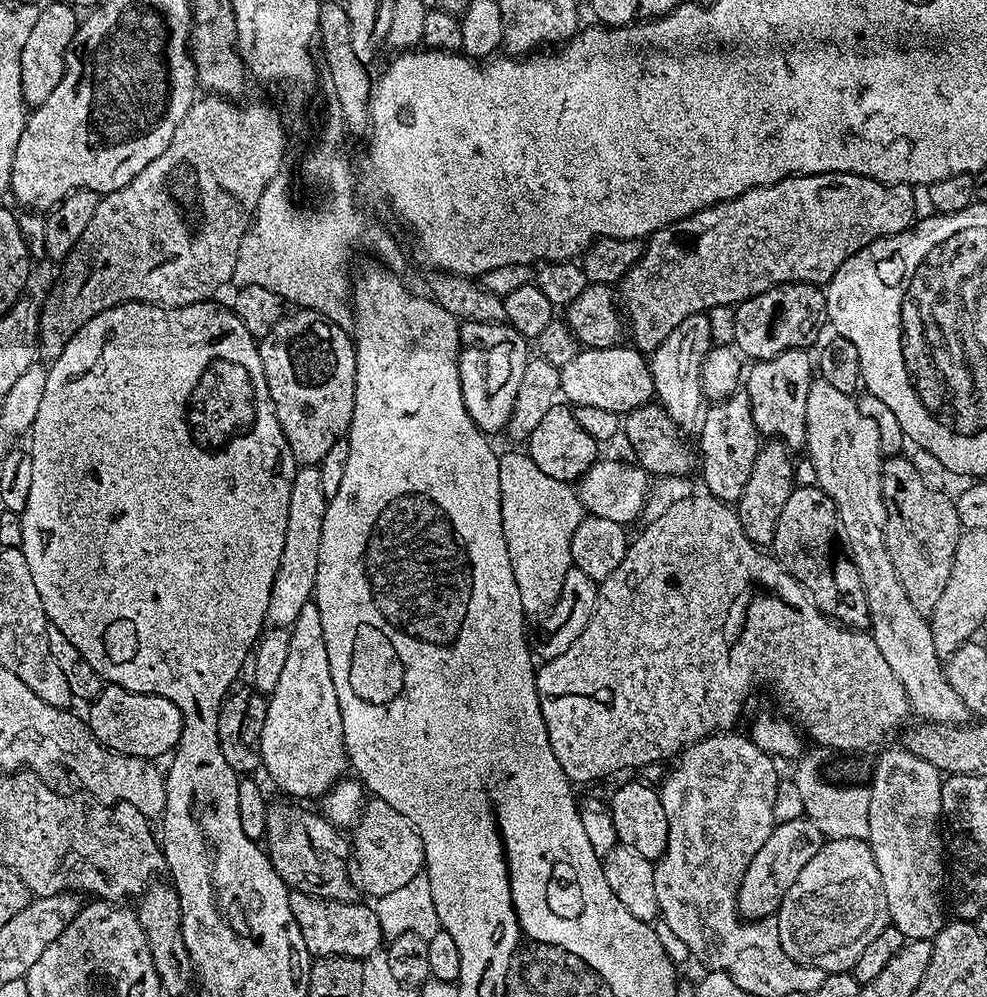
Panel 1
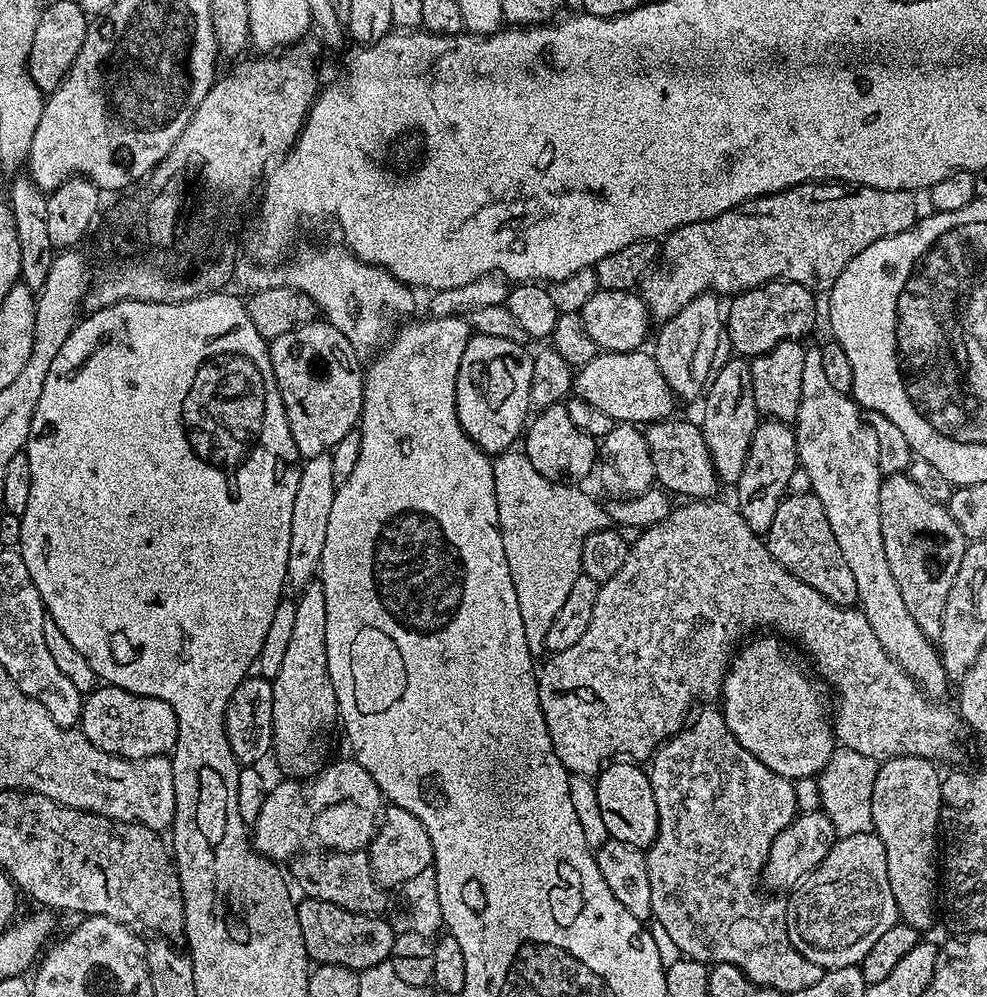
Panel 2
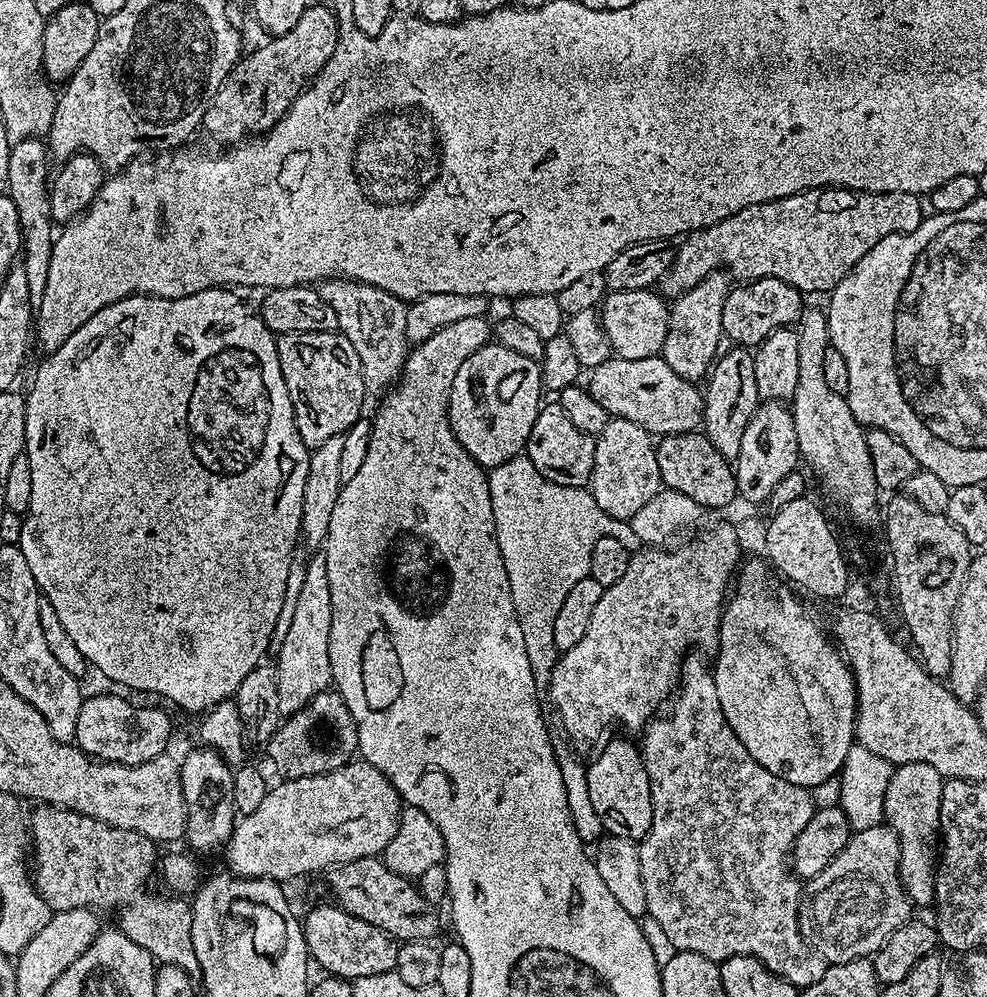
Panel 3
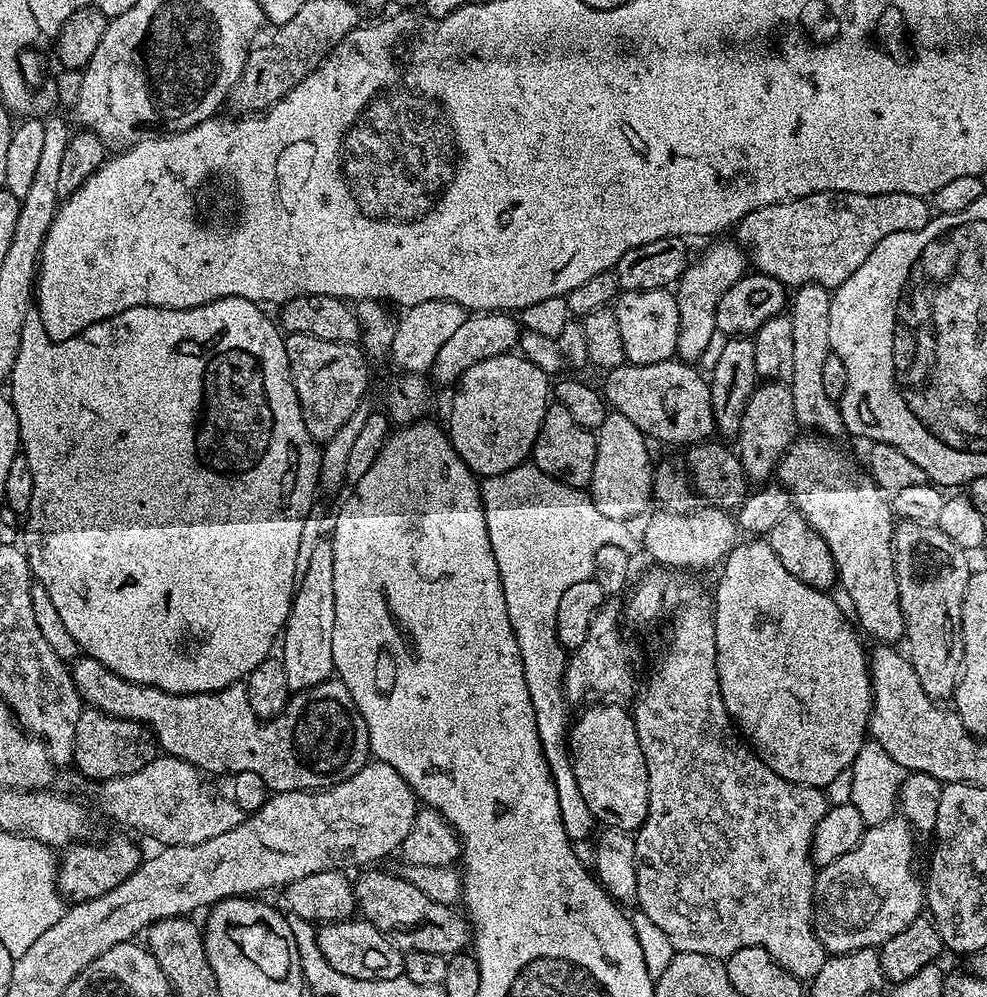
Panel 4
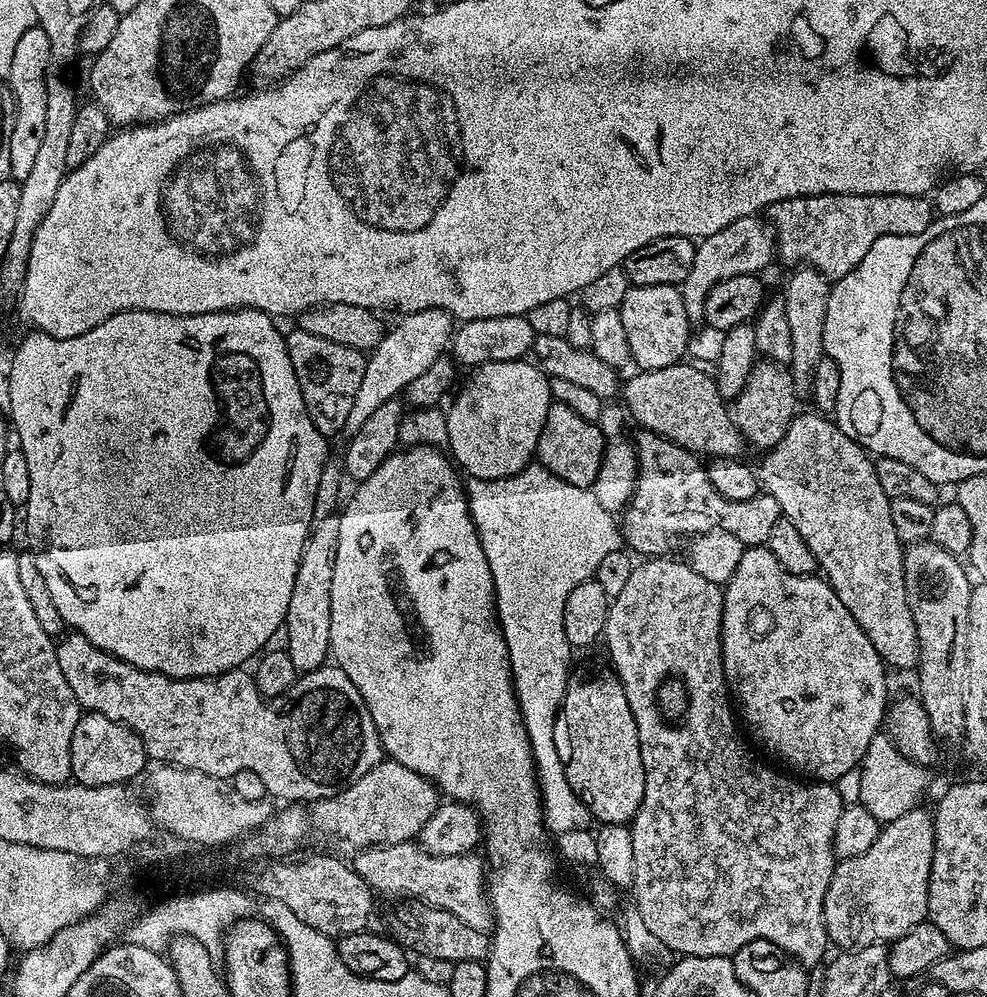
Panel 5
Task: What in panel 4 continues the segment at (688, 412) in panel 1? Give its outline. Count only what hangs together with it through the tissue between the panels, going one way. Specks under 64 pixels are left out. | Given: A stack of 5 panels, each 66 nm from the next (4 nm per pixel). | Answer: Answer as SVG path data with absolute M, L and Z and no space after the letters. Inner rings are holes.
M724 240L721 244L706 249L697 260L695 257L674 285L674 295L678 302L678 346L676 347L676 356L685 362L696 362L696 359L711 346L712 339L717 339L716 311L718 310L718 298L722 298L722 294L726 294L726 290L730 290L730 286L734 286L734 282L741 280L749 271L750 257L747 251L739 243L729 240Z

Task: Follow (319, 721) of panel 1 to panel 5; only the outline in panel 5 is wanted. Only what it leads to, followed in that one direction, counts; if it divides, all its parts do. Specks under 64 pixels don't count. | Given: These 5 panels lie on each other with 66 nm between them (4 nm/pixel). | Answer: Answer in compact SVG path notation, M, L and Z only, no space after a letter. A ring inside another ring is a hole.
M336 514L315 522L304 543L298 574L294 578L294 594L290 594L284 628L288 632L286 651L300 674L313 672L330 656L330 582L334 578L334 562L338 558L339 525L340 518Z

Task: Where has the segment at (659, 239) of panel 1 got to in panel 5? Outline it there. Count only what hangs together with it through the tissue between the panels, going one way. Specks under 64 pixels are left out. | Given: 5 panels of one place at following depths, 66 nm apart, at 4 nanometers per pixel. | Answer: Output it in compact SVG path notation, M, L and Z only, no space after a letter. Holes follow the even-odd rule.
M827 192L821 196L799 196L773 204L770 223L776 230L776 250L779 259L791 266L816 268L828 280L841 280L862 258L866 250L883 236L913 236L922 234L932 224L934 204L924 196L887 194L857 194Z

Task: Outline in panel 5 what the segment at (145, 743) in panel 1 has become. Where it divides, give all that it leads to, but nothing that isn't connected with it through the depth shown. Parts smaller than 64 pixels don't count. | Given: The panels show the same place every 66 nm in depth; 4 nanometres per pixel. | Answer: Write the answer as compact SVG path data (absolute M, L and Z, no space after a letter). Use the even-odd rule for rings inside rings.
M84 712L78 726L74 726L74 738L70 738L70 766L72 780L85 788L97 788L107 784L127 785L149 763L146 750L136 734L126 726L114 722L97 712Z

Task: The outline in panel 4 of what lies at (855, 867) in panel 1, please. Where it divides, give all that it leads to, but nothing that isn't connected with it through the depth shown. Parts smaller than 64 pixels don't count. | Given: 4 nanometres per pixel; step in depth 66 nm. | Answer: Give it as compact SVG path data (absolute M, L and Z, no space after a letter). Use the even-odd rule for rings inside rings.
M893 818L864 829L864 837L850 850L834 862L823 865L816 874L816 887L812 890L812 929L822 942L825 953L839 954L863 948L879 949L894 934L906 930L910 922L921 919L926 908L926 888L912 869L912 859L916 856L914 829L907 820Z

